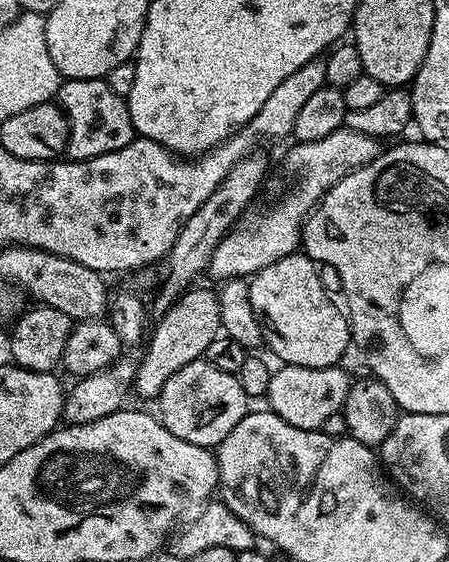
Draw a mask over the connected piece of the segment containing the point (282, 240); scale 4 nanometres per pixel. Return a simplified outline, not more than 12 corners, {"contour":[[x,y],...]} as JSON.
{"contour":[[347,128],[297,141],[273,206],[214,248],[217,280],[251,279],[297,253],[325,192],[382,153]]}

